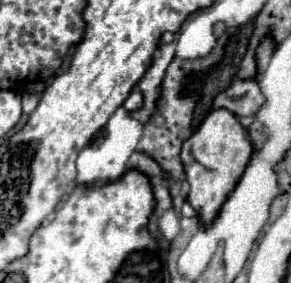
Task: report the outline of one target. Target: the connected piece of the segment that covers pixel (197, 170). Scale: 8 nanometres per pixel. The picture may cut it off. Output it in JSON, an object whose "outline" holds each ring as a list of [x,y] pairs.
{"outline":[[[227,109],[211,111],[201,123],[201,127],[183,143],[181,163],[189,183],[187,201],[205,225],[209,225],[219,215],[221,205],[235,189],[235,183],[241,179],[251,155],[253,147],[247,139],[245,129],[239,125],[239,119]]]}

